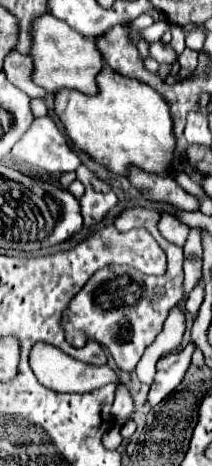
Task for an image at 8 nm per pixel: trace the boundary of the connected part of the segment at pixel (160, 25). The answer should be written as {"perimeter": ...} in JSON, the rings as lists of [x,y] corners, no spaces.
{"perimeter":[[[161,19],[161,21],[155,21],[151,27],[147,27],[145,31],[141,31],[141,35],[147,37],[147,41],[157,41],[167,31],[169,31],[169,23],[165,19]]]}

